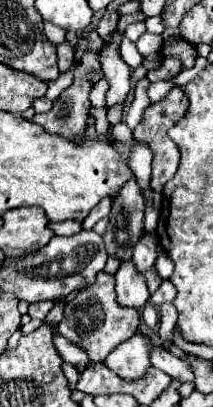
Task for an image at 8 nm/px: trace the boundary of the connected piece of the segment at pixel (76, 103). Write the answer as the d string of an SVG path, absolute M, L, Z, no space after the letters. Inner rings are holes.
M87 51L75 71L75 81L69 89L61 93L61 97L53 103L49 113L35 115L35 123L43 125L49 133L63 135L67 139L75 139L85 131L87 117L89 117L89 91L91 91L91 77L101 73L99 55Z

